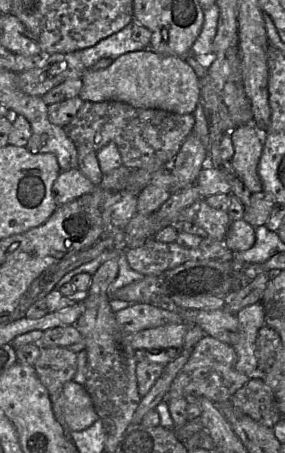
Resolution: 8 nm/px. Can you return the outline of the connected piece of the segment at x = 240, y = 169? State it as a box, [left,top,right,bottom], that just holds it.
[230,124,263,194]

